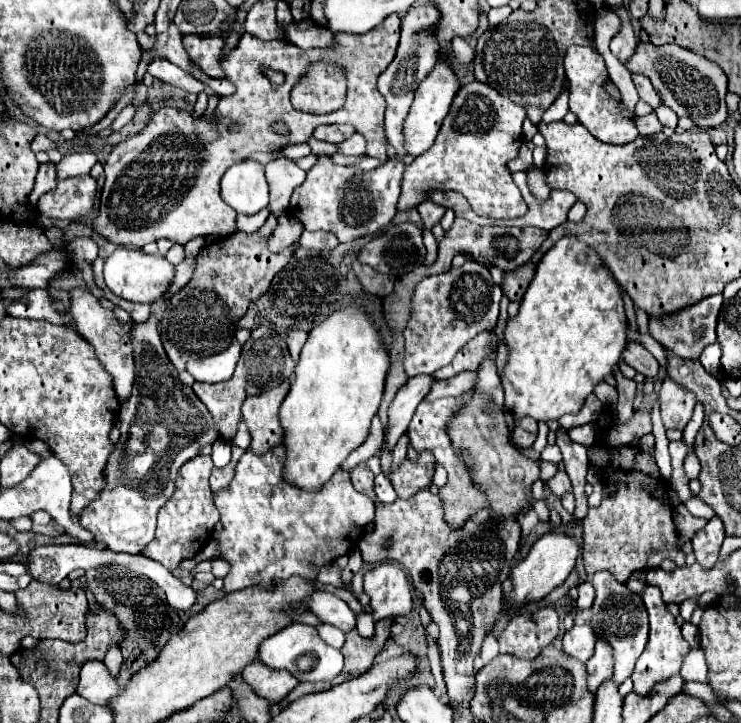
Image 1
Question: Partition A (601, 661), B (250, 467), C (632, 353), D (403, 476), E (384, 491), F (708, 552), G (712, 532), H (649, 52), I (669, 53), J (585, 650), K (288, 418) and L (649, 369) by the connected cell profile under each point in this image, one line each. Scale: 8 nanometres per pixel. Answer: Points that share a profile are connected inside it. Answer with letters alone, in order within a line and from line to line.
A
B
C L
D
E
F G
H I
J
K

